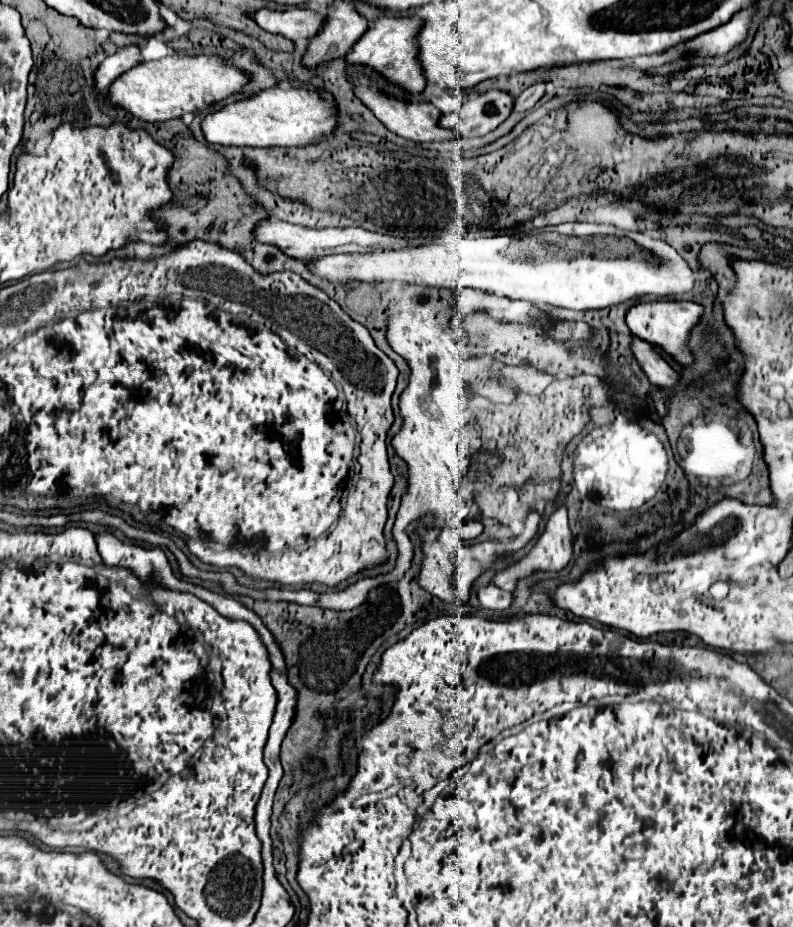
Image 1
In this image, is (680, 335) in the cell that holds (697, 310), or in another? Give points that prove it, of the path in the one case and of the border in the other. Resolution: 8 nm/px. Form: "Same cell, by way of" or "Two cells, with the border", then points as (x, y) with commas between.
Same cell, by way of (687, 323)

